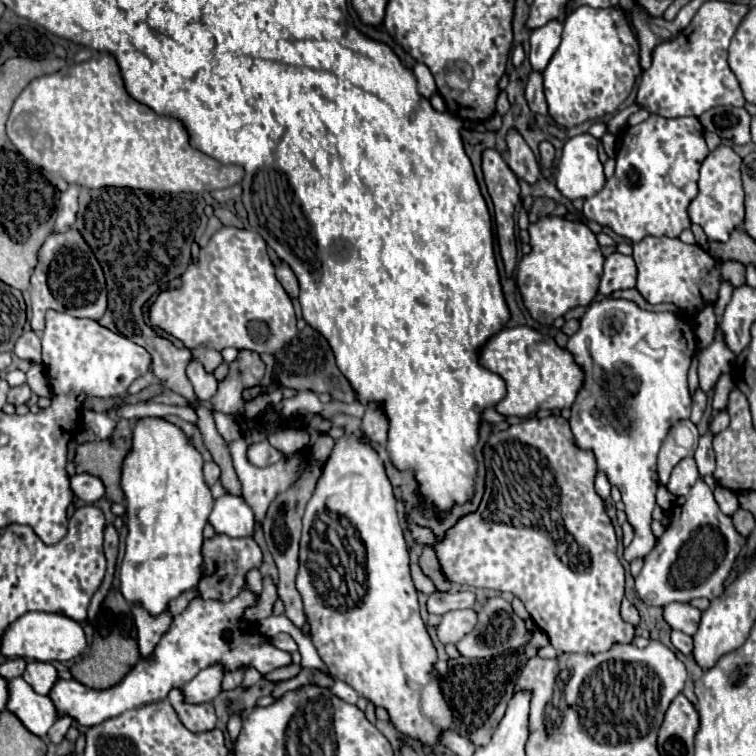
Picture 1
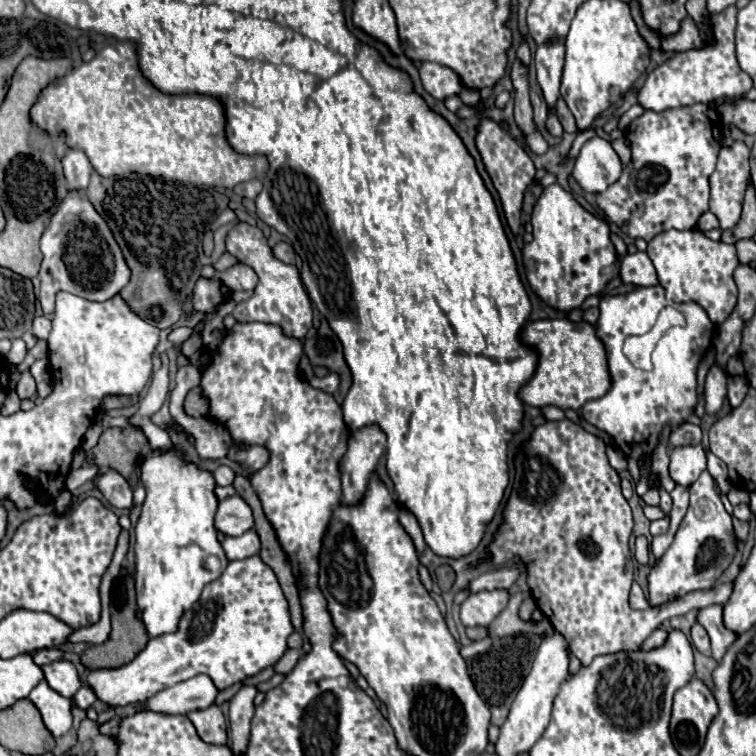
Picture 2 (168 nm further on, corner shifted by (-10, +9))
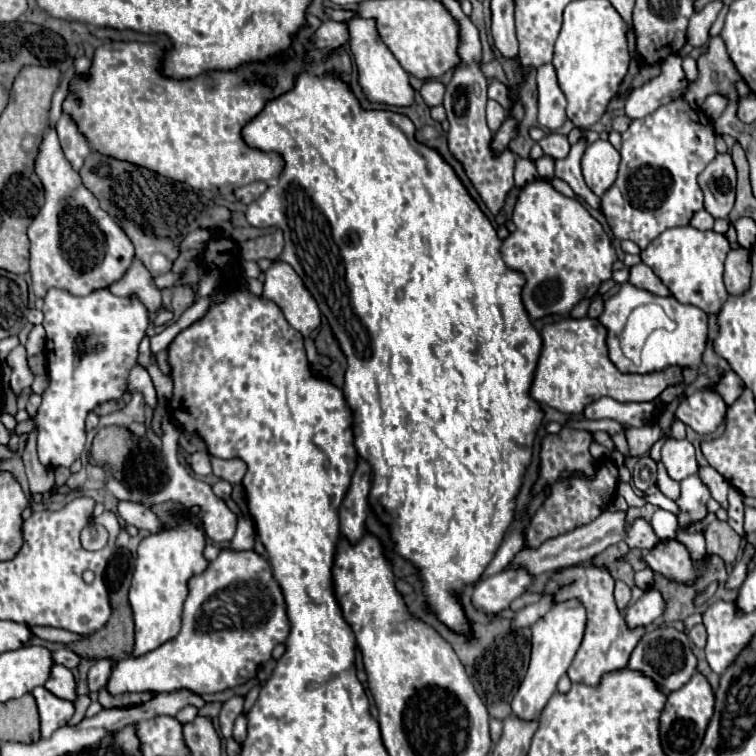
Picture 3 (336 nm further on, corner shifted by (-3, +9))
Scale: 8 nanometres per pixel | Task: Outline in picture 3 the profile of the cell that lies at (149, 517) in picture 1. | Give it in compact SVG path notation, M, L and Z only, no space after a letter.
M199 507L175 509L171 511L171 517L175 519L173 525L147 535L137 547L137 563L129 591L129 603L135 617L133 655L153 651L179 633L181 611L187 599L187 581L193 575L201 575L209 567L209 561L203 555L205 533L201 527Z

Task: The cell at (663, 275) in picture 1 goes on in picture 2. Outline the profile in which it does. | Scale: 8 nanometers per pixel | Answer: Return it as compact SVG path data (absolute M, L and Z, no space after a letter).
M670 229L660 235L656 235L648 243L648 257L652 259L660 285L666 289L668 299L672 301L694 301L700 303L712 323L722 325L728 315L736 307L736 283L734 283L734 269L738 265L736 249L734 245L722 243L722 241L712 241L708 239L702 231L698 229L688 229L688 231L678 231Z

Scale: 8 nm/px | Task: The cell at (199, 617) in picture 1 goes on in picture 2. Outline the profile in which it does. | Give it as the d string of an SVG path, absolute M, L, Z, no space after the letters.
M258 555L242 559L242 561L230 561L228 567L224 569L224 573L216 581L212 581L204 587L204 591L202 591L200 599L194 603L194 607L182 615L180 629L176 633L168 633L168 635L150 639L148 645L130 663L126 663L122 667L90 671L88 685L96 691L100 701L104 701L108 705L120 705L120 707L142 703L142 701L150 699L152 695L156 695L158 691L172 687L180 681L186 681L194 675L200 675L200 673L208 675L214 681L214 685L218 687L218 691L222 691L238 681L244 681L246 677L260 673L266 667L276 665L276 661L288 649L286 639L292 631L294 631L294 627L290 621L288 601L278 585L274 571Z

